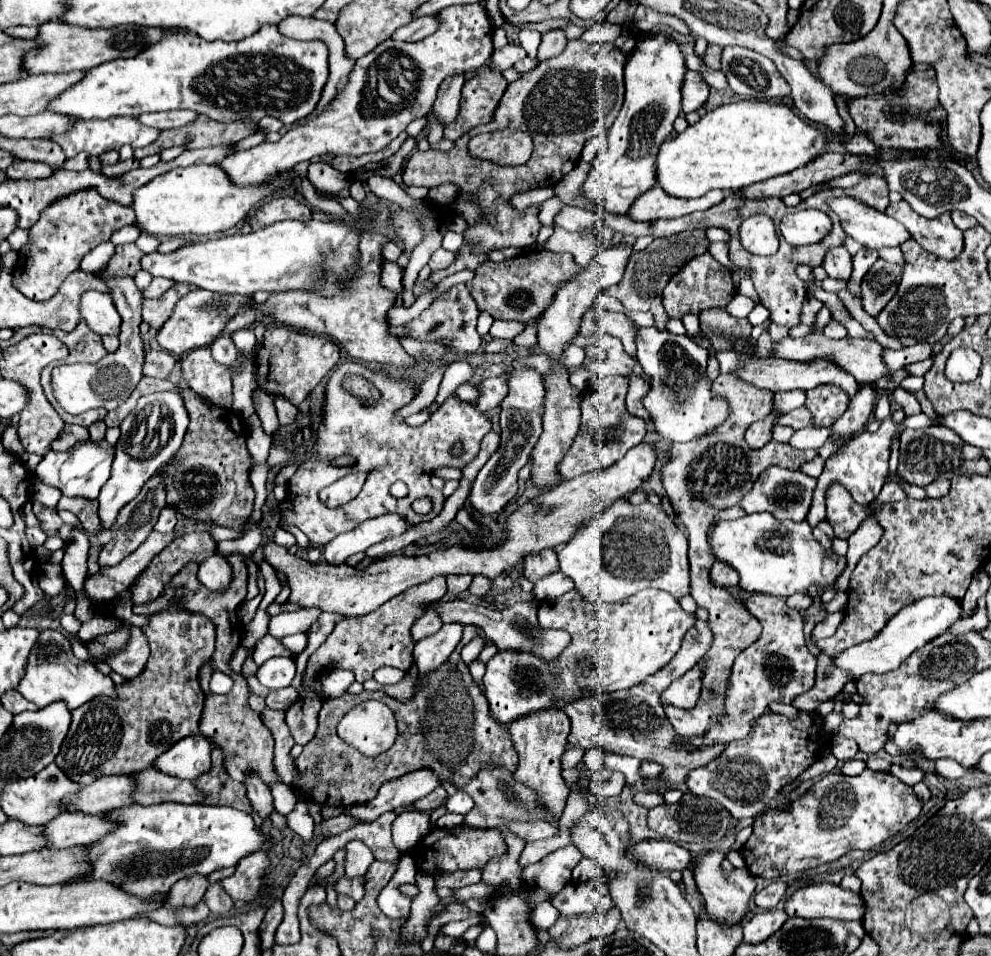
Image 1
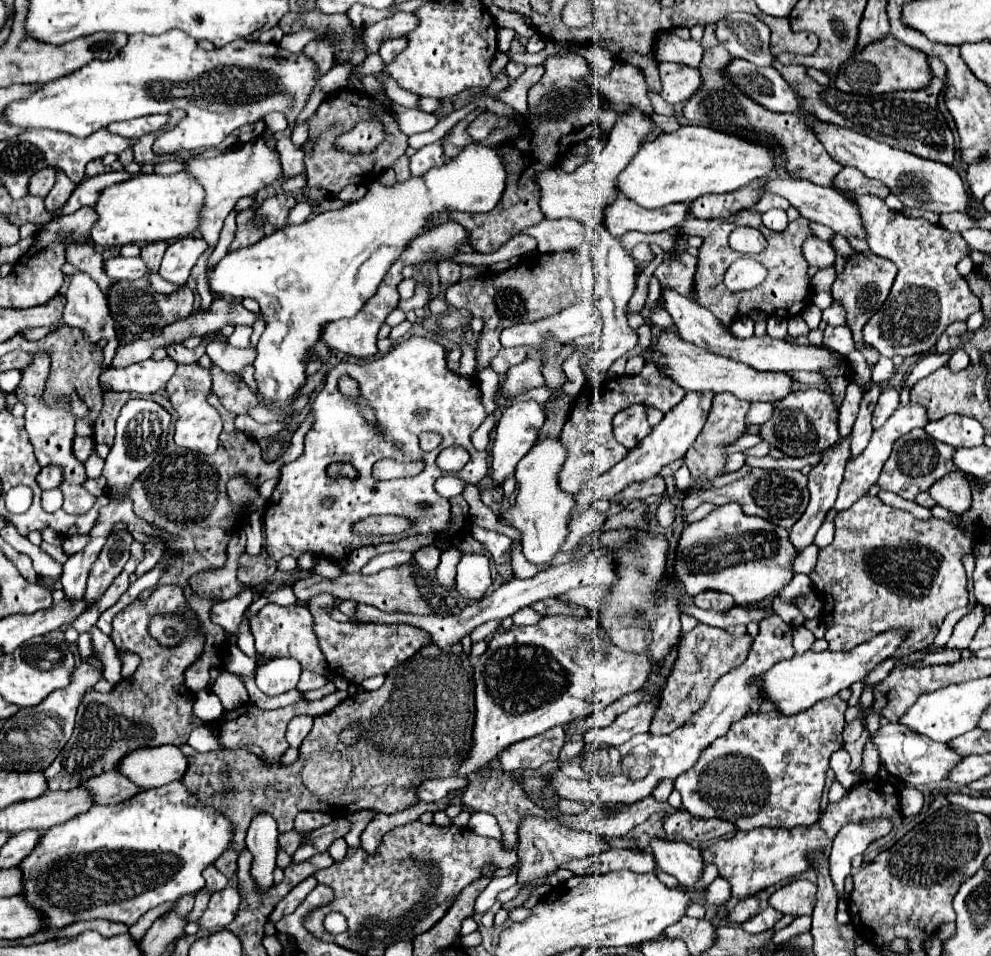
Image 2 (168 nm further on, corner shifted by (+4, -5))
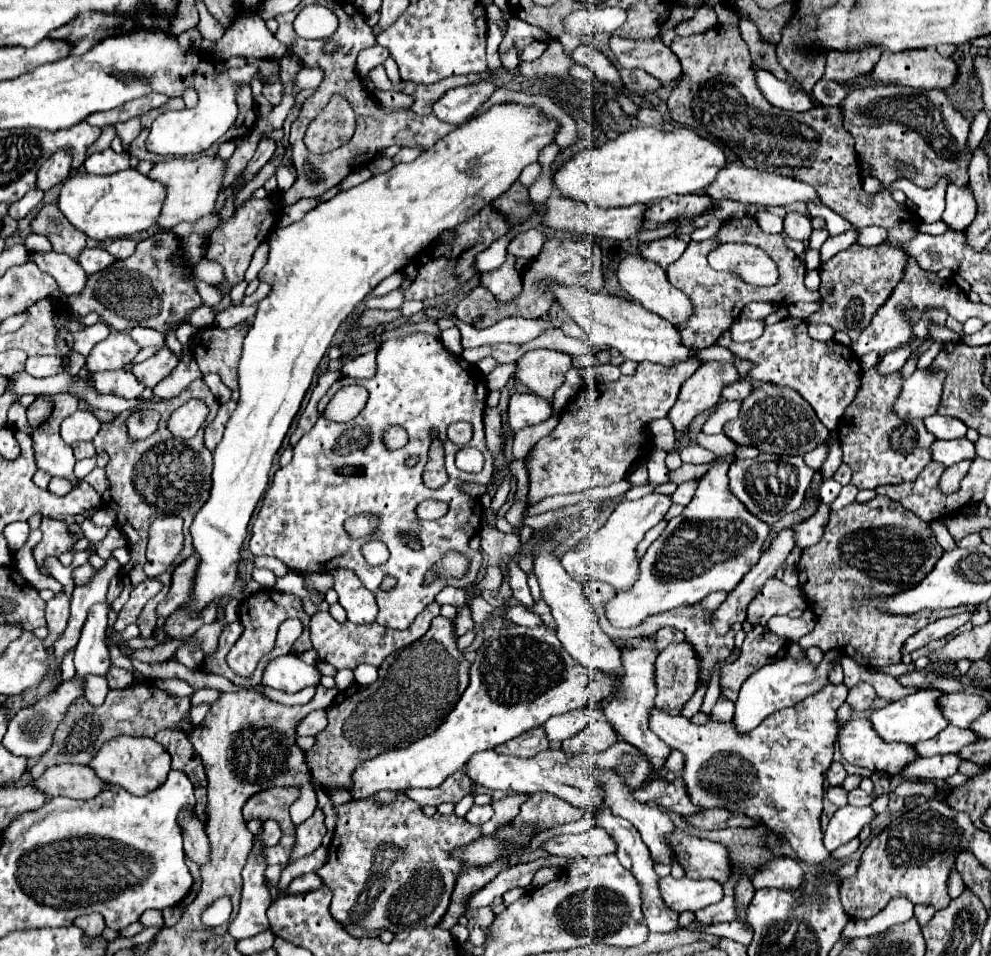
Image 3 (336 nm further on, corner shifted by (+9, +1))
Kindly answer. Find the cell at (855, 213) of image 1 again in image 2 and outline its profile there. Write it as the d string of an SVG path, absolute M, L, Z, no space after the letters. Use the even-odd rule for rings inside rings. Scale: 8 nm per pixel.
M761 179L761 189L765 193L773 193L779 197L785 197L791 207L799 211L801 217L813 221L813 223L823 223L831 227L835 233L841 233L843 237L861 237L865 239L865 231L861 231L861 217L857 215L857 209L853 207L853 201L847 199L843 193L837 193L835 189L825 189L817 187L815 183L803 181L803 179Z

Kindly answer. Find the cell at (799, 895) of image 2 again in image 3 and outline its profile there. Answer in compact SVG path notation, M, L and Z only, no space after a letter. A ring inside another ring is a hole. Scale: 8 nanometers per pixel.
M788 857L774 859L768 865L760 867L752 879L754 889L766 889L766 887L796 889L802 887L802 883L804 883L804 873L800 863Z

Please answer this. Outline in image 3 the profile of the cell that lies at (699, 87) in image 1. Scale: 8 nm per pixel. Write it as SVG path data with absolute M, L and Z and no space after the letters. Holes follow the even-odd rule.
M612 37L610 49L622 67L630 69L632 63L632 67L646 69L650 75L660 79L662 85L670 85L680 79L682 73L680 61L676 61L676 55L660 39L632 41L622 37Z

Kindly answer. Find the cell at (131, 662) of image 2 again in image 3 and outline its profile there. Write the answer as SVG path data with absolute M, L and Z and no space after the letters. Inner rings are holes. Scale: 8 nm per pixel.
M110 669L108 675L106 675L106 679L108 679L108 685L114 689L114 687L126 687L126 685L130 685L134 681L134 675L128 669Z

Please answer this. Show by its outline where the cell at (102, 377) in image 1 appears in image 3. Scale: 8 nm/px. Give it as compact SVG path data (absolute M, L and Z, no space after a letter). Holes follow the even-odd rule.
M56 201L44 203L30 225L32 233L40 233L50 239L54 251L66 253L72 259L76 259L78 253L82 253L82 249L86 247L86 235L80 233L72 223L68 223L64 213L60 213Z

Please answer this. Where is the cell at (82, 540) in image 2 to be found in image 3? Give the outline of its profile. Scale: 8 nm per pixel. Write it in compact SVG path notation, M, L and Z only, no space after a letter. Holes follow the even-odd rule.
M100 509L94 517L92 517L92 525L100 527L100 525L106 525L106 527L114 527L116 525L116 513L112 509Z

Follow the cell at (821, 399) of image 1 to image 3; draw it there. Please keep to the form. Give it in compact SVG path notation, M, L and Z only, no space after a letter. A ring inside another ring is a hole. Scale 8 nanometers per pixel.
M764 383L754 389L750 397L744 399L738 419L730 421L724 427L724 433L738 445L754 445L764 453L776 455L804 455L826 441L830 435L828 429L820 423L814 409L796 393L794 389Z

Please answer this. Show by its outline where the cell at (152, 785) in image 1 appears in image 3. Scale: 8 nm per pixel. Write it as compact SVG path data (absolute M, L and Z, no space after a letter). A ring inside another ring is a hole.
M56 765L50 767L34 787L44 789L50 797L70 797L70 799L92 799L104 789L104 781L84 765Z

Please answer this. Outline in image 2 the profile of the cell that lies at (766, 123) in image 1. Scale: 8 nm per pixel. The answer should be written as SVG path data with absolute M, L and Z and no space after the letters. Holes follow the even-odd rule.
M683 125L673 133L661 133L653 141L643 143L619 173L615 187L621 195L645 209L657 209L669 203L691 203L701 195L735 191L769 175L773 171L773 159L767 147L703 125Z

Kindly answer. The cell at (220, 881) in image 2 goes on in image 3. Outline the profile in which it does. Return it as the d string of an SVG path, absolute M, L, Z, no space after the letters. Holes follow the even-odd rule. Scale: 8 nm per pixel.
M190 811L180 813L180 825L184 831L184 851L198 867L208 865L208 835L204 823Z

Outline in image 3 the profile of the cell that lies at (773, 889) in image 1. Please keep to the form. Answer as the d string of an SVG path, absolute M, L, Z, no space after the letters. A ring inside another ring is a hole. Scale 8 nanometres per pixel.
M726 893L720 903L696 911L696 919L704 925L714 925L714 923L736 919L736 897Z

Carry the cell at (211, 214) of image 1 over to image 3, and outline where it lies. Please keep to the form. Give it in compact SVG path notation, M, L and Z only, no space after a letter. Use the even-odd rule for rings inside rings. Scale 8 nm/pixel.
M124 169L112 175L72 175L58 197L58 207L64 213L64 217L82 233L86 233L94 241L106 241L106 239L120 239L120 237L132 237L134 233L144 233L150 227L156 227L156 217L160 217L160 209L164 205L164 185L158 181L152 181L150 177L142 175L136 169Z

